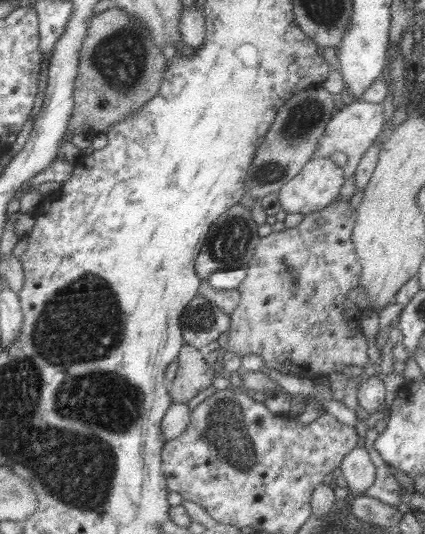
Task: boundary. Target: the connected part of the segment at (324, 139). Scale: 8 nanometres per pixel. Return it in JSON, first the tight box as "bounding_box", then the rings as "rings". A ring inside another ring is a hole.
{"bounding_box":[311,100,384,179],"rings":[[[346,100],[344,106],[330,117],[324,127],[322,136],[317,140],[311,159],[329,158],[333,152],[343,152],[347,156],[347,163],[342,167],[343,176],[346,179],[354,174],[356,165],[359,163],[364,151],[378,138],[384,125],[384,117],[381,103],[370,104]]]}

